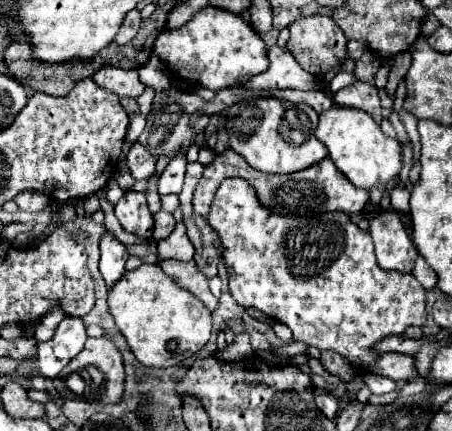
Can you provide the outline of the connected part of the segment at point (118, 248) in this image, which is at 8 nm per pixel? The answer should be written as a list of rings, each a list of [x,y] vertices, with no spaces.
[[[109,229],[101,235],[101,261],[99,271],[107,283],[107,287],[113,287],[125,273],[125,261],[129,259],[129,249],[125,243],[117,241]]]

